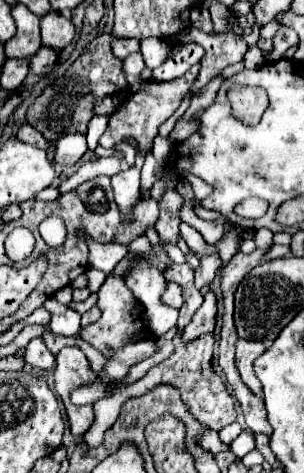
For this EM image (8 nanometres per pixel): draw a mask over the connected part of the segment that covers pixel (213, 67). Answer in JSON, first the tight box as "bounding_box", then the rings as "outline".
{"bounding_box":[180,28,248,96],"outline":[[[188,28],[182,32],[180,42],[196,42],[206,50],[206,56],[200,62],[200,74],[192,84],[190,96],[196,96],[214,76],[218,76],[226,66],[242,62],[248,50],[248,44],[242,34],[224,32],[224,34],[204,34],[198,28]]]}

